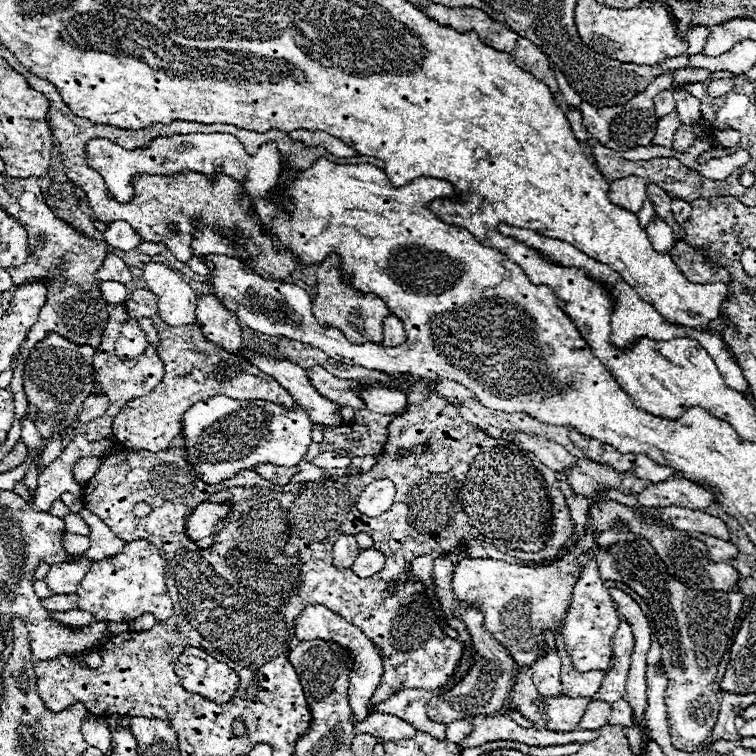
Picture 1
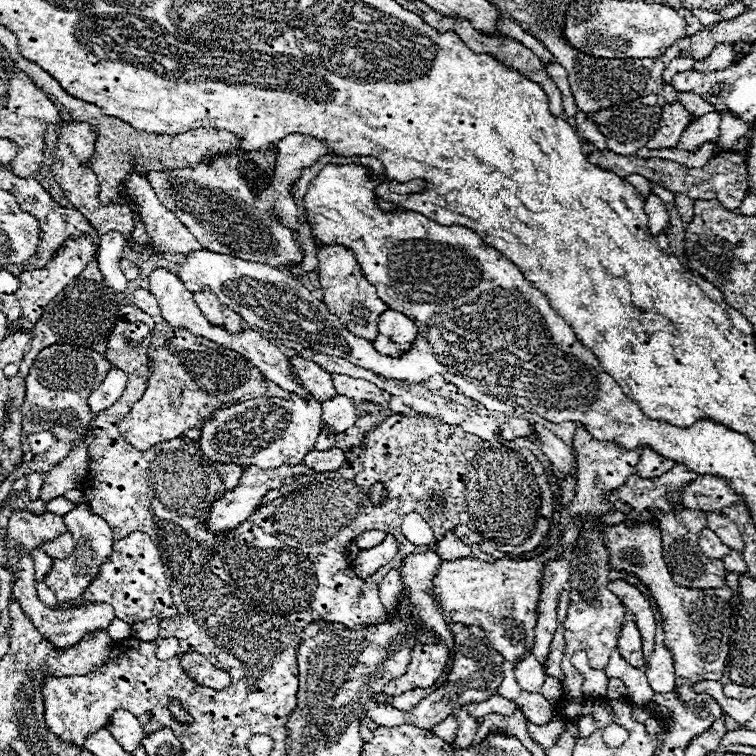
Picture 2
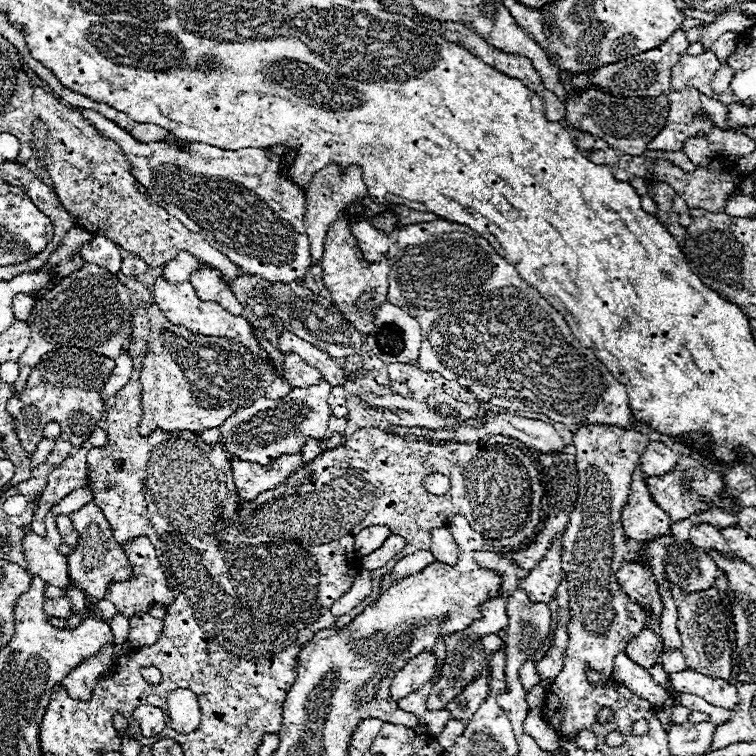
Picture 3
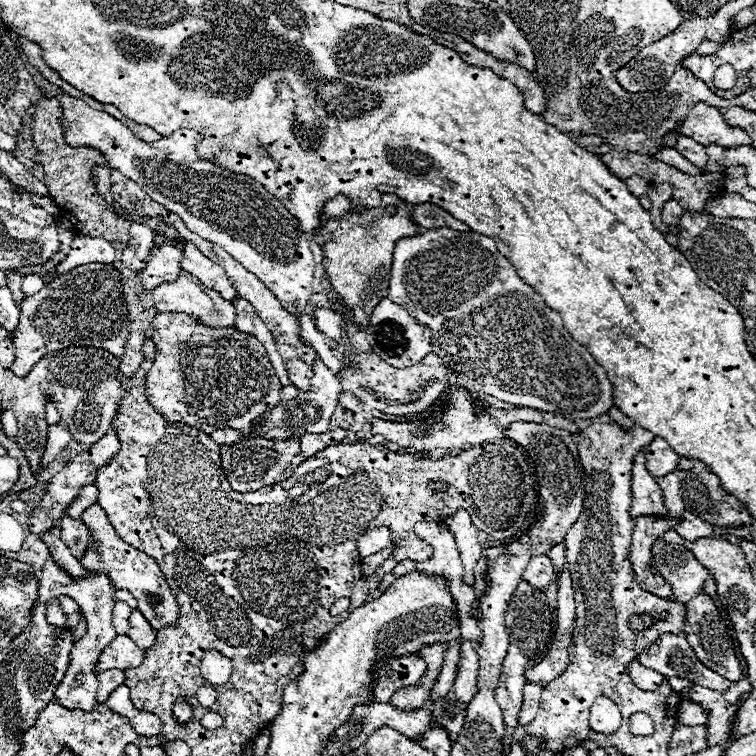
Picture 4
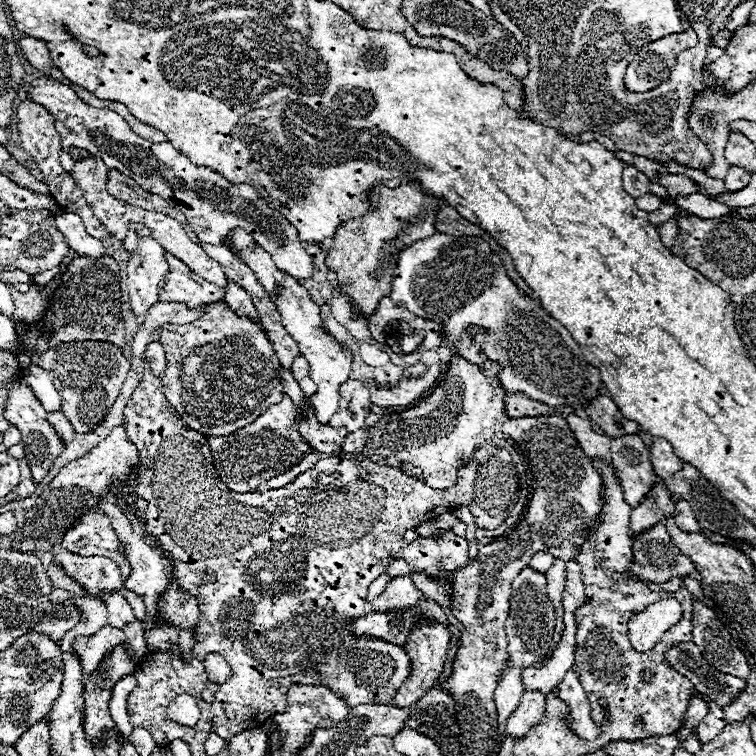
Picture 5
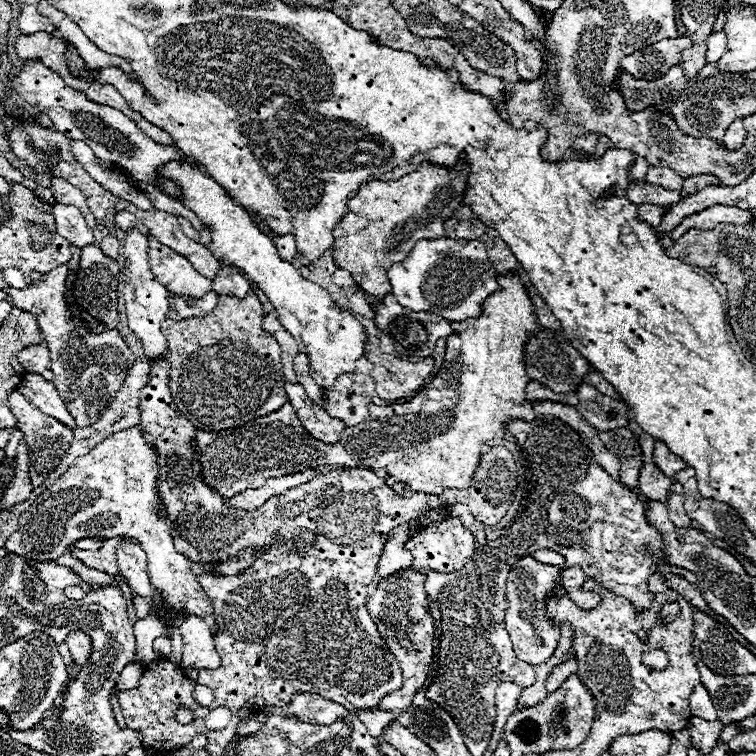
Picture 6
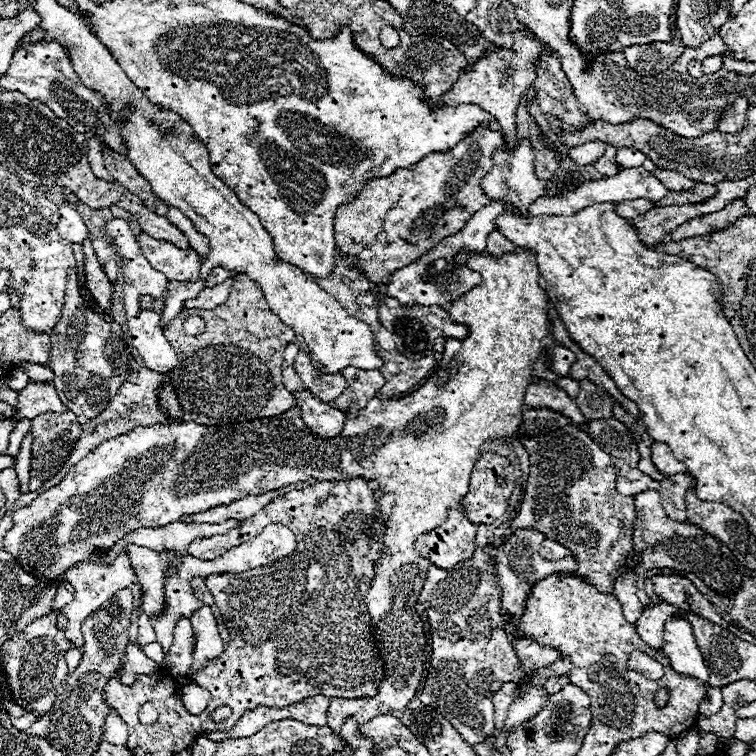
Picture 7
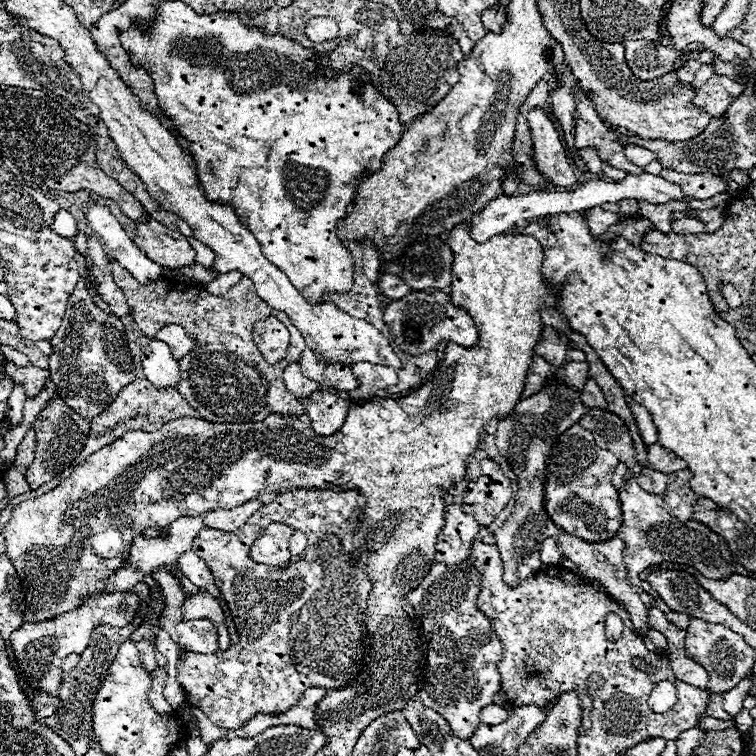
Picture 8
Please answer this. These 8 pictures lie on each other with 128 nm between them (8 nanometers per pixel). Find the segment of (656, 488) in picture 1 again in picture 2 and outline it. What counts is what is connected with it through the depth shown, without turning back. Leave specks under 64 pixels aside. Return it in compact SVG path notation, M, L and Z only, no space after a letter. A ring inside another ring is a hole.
M700 476L694 480L682 496L672 494L672 500L682 500L682 504L690 510L718 510L732 504L744 504L744 498L734 492L734 488L720 476Z

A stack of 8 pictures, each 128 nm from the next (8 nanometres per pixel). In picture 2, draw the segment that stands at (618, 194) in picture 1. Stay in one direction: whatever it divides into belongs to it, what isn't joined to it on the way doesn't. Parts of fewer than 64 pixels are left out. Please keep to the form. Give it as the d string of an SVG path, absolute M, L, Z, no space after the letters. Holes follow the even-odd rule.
M632 174L632 176L626 178L626 182L630 182L630 184L642 194L642 198L650 196L650 182L648 182L644 176L640 176L640 174Z

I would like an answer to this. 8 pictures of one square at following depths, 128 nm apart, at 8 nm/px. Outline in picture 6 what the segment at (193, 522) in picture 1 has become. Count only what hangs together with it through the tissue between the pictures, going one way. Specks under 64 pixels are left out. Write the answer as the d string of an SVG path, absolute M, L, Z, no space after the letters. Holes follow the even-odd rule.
M506 272L498 274L496 280L500 290L488 294L482 304L482 316L452 322L456 334L446 338L442 368L410 402L388 406L370 404L370 414L360 424L348 426L336 444L324 444L312 438L302 428L290 404L230 430L196 430L194 448L202 480L224 500L248 488L260 488L268 478L280 478L308 468L382 468L392 480L402 482L404 488L426 494L466 488L476 472L482 444L492 438L504 438L516 444L506 424L516 418L526 422L534 420L534 410L526 402L528 374L524 346L528 334L538 328L536 314L522 274Z

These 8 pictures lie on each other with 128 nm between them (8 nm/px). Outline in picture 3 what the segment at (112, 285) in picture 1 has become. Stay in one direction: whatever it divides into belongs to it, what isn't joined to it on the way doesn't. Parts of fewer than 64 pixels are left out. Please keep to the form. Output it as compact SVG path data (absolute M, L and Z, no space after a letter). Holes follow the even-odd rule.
M94 236L90 242L86 242L82 246L80 254L82 254L84 262L94 262L112 274L116 274L120 270L120 264L122 264L120 248L104 236Z

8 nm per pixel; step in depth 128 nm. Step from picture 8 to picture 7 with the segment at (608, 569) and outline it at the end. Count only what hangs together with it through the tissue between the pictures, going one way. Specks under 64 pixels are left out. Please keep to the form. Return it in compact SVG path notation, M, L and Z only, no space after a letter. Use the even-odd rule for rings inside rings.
M622 572L614 580L614 596L620 600L620 606L624 608L624 616L630 624L634 624L642 614L642 604L636 596L636 574L634 572Z

